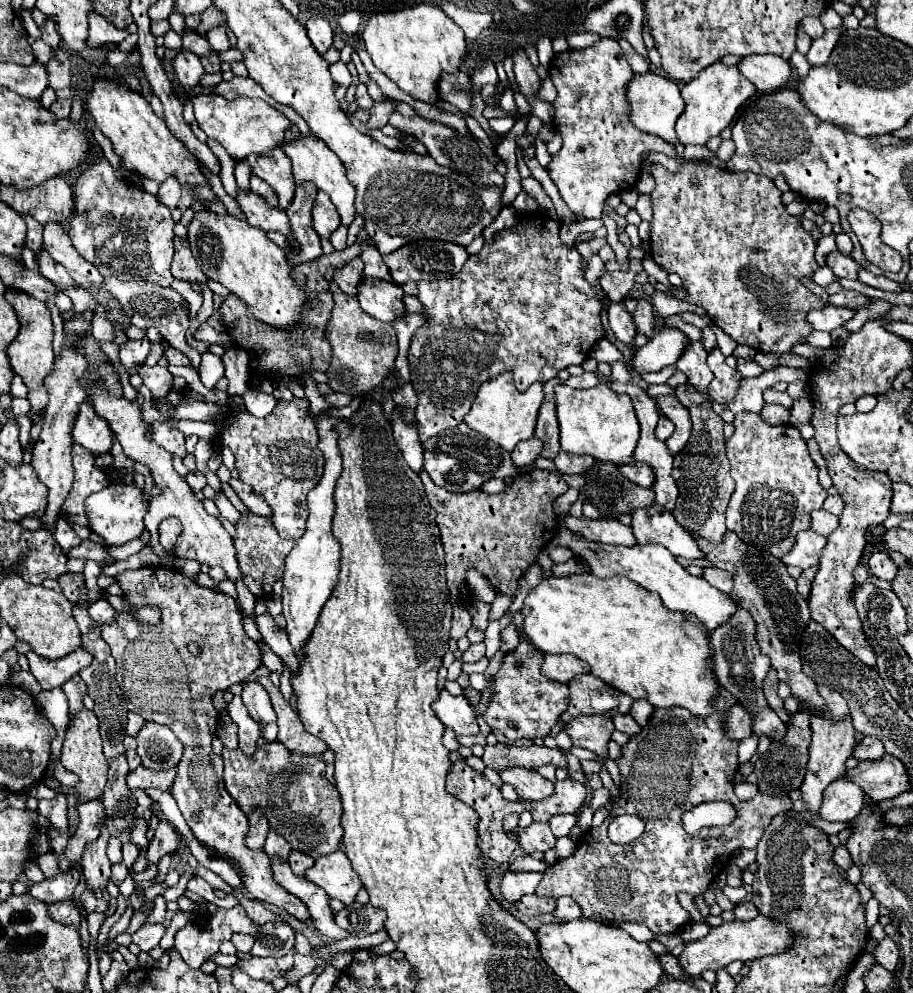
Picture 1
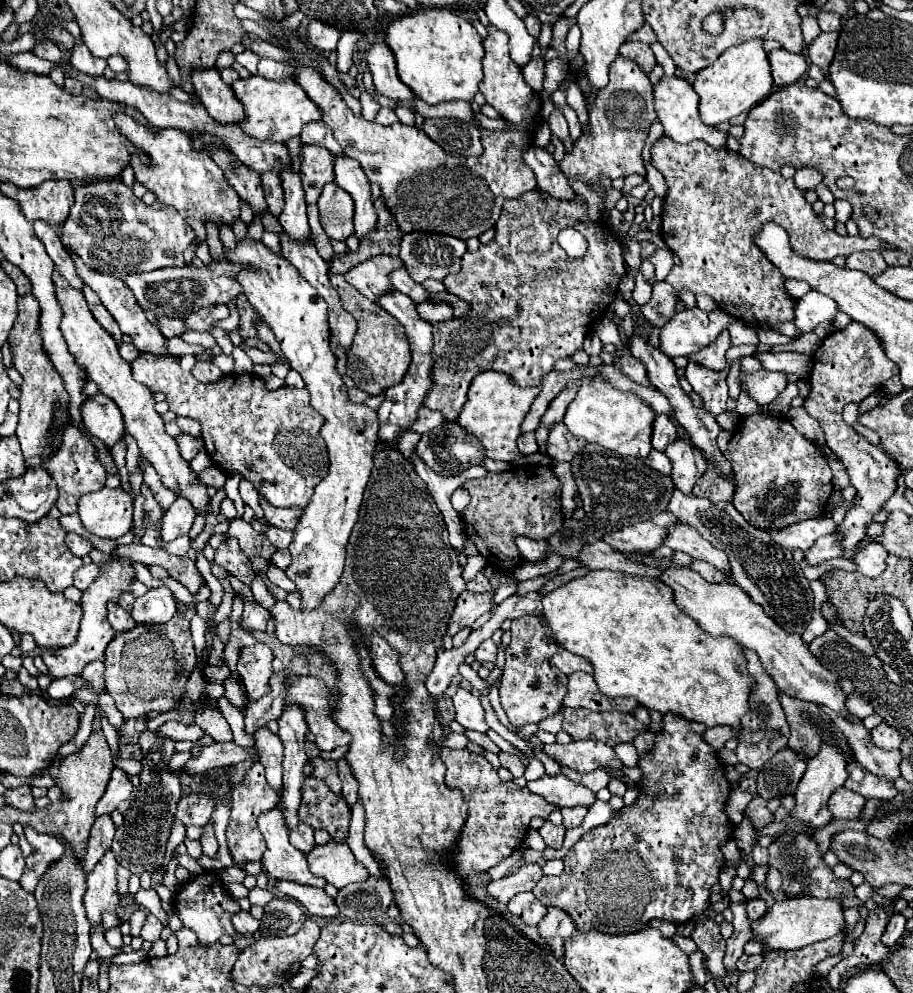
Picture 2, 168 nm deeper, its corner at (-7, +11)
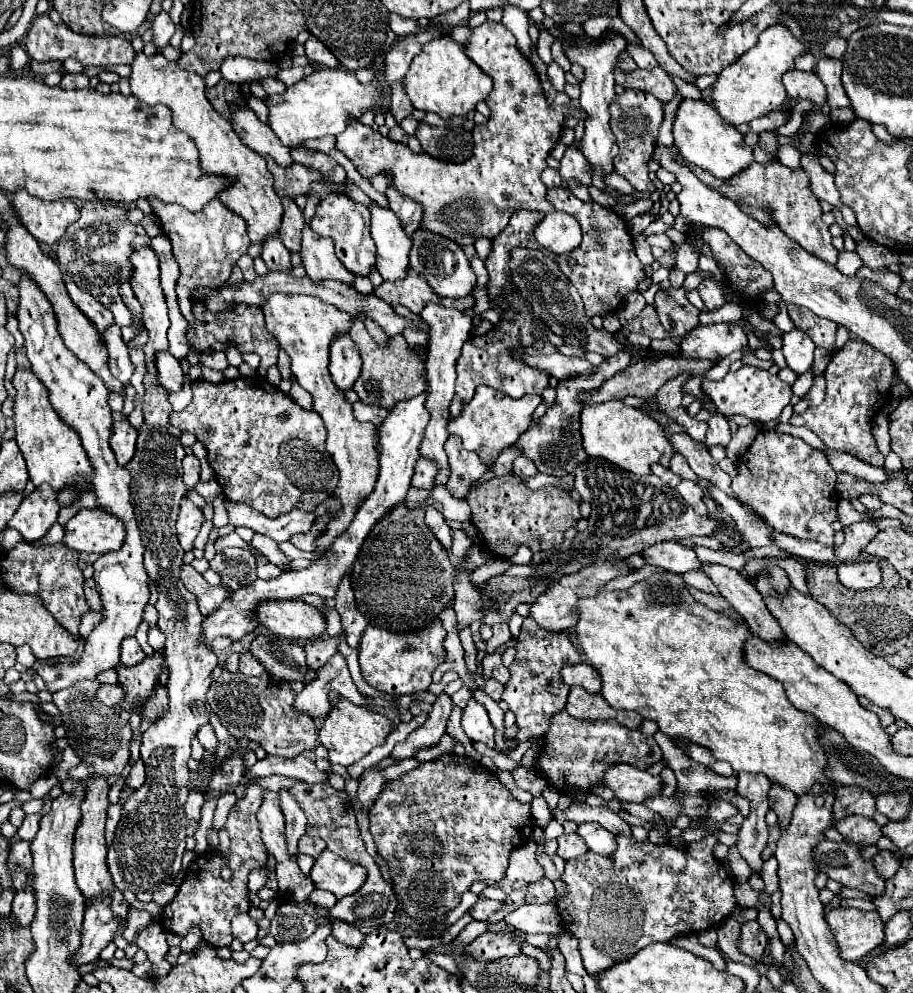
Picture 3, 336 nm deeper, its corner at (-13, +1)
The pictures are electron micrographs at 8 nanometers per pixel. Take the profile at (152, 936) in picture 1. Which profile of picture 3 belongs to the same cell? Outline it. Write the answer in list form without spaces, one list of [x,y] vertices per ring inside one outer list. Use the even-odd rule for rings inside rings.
[[[152,923],[140,931],[136,937],[136,945],[148,953],[148,959],[152,961],[152,975],[162,977],[167,975],[170,967],[161,967],[166,963],[164,955],[168,953],[168,943],[166,943],[168,931],[162,927],[162,923]]]

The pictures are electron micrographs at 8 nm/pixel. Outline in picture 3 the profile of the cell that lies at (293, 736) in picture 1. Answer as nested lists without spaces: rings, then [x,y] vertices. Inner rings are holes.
[[[338,699],[332,707],[330,713],[320,727],[320,743],[328,749],[328,761],[338,763],[338,765],[352,765],[360,761],[372,747],[384,743],[386,735],[390,733],[390,721],[384,715],[372,713],[364,707],[356,707],[348,699]]]

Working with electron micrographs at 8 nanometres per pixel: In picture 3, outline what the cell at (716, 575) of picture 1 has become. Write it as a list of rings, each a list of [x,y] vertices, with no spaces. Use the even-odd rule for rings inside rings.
[[[700,569],[688,571],[688,573],[684,573],[682,577],[684,577],[684,581],[686,581],[688,585],[692,585],[692,587],[696,587],[696,589],[700,589],[700,591],[706,591],[706,593],[718,593],[718,589],[714,587],[714,583],[712,583],[712,581],[708,579],[708,575],[706,575],[704,571],[700,571]]]

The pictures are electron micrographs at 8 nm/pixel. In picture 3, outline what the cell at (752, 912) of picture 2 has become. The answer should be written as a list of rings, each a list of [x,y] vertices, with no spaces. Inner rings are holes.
[[[748,921],[742,925],[742,939],[740,939],[740,949],[756,959],[762,959],[764,949],[768,943],[768,935],[760,927],[758,921]]]

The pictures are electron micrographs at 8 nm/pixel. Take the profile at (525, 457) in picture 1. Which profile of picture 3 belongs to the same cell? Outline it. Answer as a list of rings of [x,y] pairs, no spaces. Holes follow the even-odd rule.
[[[520,455],[520,457],[514,461],[514,473],[516,473],[516,475],[524,475],[524,477],[532,477],[532,475],[538,473],[538,469],[536,469],[536,465],[534,465],[528,457]]]

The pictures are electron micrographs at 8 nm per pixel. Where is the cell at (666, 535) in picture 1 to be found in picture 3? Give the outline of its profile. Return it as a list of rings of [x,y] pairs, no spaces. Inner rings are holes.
[[[702,563],[700,569],[712,579],[720,595],[744,617],[744,621],[760,639],[778,643],[784,637],[778,621],[774,615],[770,615],[766,603],[762,601],[762,595],[740,571],[716,563]]]

